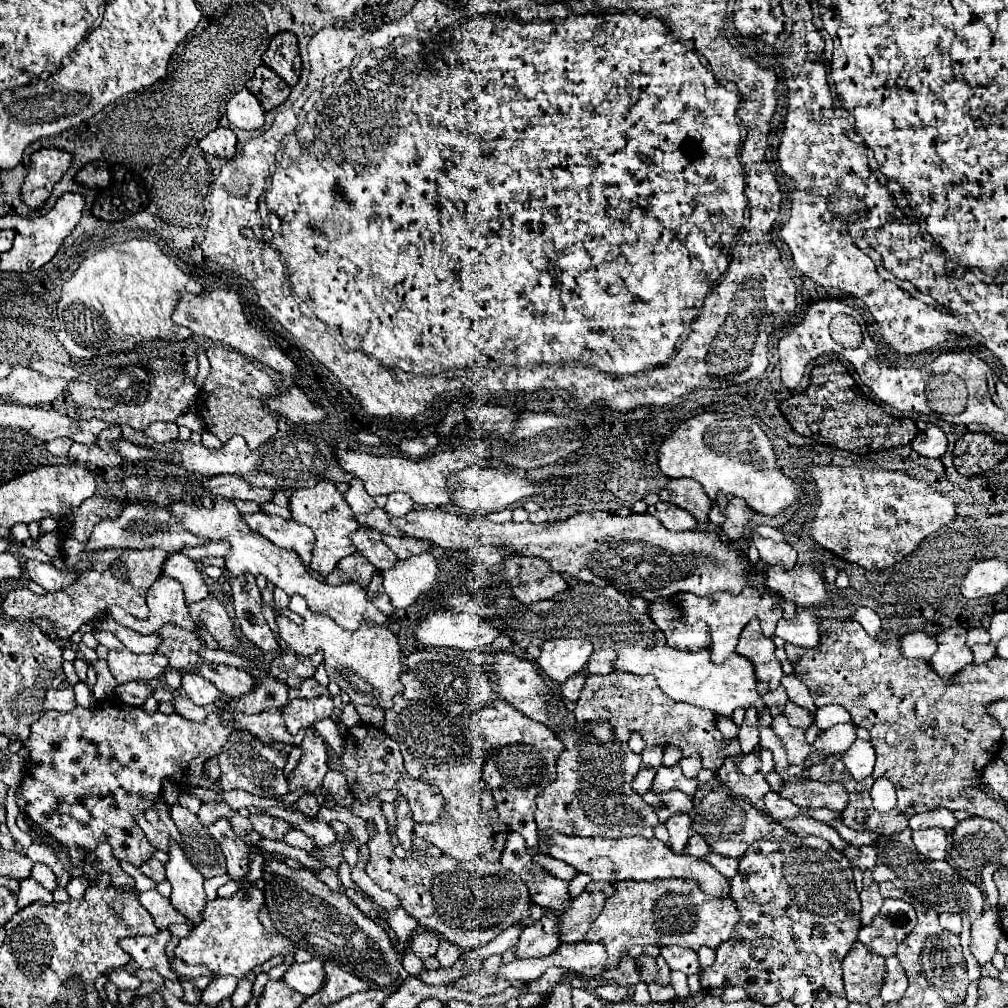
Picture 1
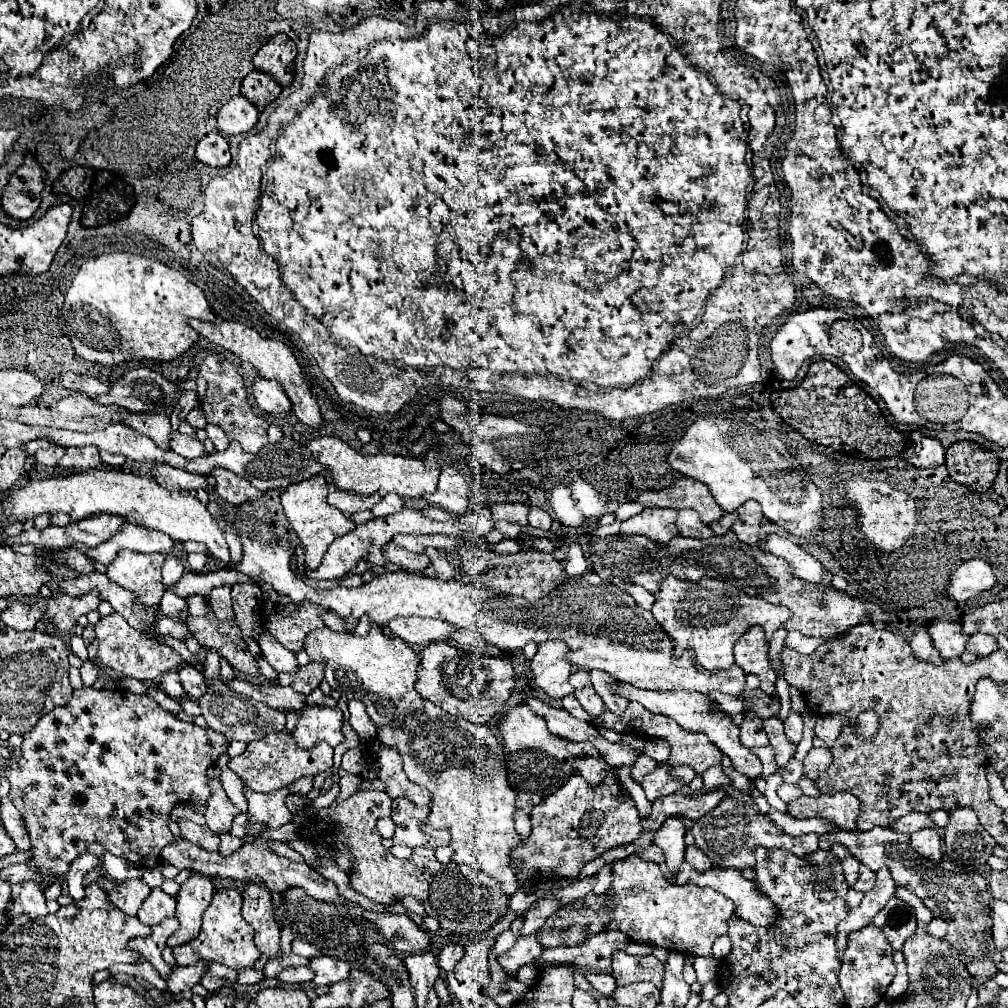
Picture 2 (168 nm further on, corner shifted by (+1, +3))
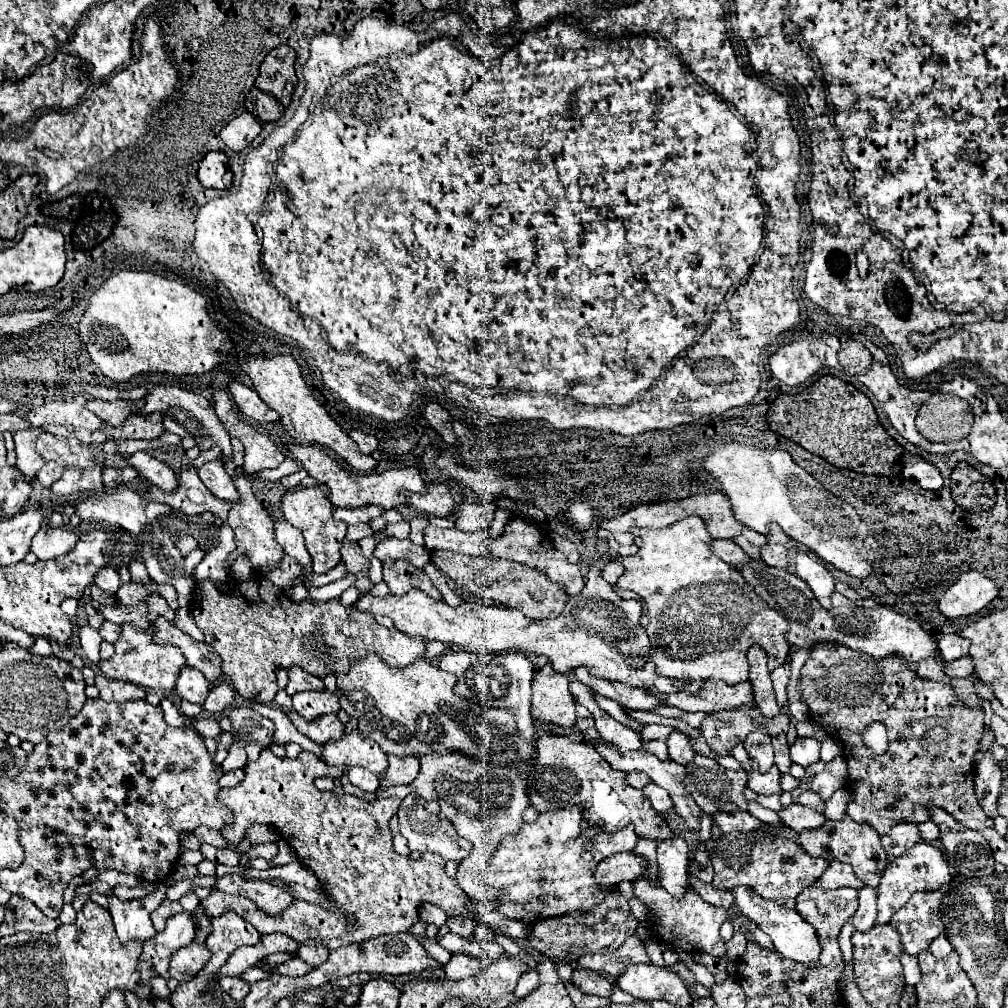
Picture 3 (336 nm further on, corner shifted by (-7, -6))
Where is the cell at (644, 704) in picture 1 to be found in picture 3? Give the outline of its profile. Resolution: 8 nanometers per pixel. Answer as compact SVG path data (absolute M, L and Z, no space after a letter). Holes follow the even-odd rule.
M672 733L668 737L668 755L672 761L676 761L680 765L692 763L694 749L690 745L690 739L684 733Z

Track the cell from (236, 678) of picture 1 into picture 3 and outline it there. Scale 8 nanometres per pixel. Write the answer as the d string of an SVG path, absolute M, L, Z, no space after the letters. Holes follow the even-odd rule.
M296 711L288 713L292 723L296 725L296 729L306 735L308 739L312 739L314 743L322 745L322 743L328 743L328 741L338 741L342 735L344 735L344 725L340 723L340 719L336 715L328 715L328 717L320 717L320 721L312 721L312 723L306 723L304 717L300 717Z

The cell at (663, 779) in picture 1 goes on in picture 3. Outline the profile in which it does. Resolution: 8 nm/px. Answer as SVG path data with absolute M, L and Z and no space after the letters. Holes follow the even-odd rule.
M648 783L644 789L642 789L644 797L650 801L650 805L658 811L658 813L664 813L664 811L670 811L674 805L672 805L672 799L670 795L666 793L666 789L658 787L656 783Z

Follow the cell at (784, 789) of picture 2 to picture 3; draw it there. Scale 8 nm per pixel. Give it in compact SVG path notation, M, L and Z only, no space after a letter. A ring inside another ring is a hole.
M810 789L804 791L804 793L798 797L798 803L800 803L800 805L806 805L806 807L810 807L810 809L814 809L814 811L824 811L824 799L820 799L820 795L818 795L818 793L812 793Z

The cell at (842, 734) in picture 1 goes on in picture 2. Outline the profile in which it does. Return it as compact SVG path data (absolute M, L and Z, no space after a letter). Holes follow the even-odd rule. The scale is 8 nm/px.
M812 748L804 758L804 776L814 780L820 772L824 772L832 762L832 754L828 748Z

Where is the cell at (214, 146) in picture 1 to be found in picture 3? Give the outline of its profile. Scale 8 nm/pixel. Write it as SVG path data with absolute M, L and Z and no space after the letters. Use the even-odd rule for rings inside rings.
M220 151L208 153L198 169L198 181L208 189L228 189L232 173L228 169L228 157Z

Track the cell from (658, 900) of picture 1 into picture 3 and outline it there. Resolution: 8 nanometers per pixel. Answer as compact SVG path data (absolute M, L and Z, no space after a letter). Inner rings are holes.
M644 871L644 877L640 881L634 881L634 897L640 899L640 901L644 901L648 905L648 909L654 911L656 919L650 923L652 925L650 931L668 949L682 947L688 953L702 951L702 953L708 953L708 955L718 957L718 959L726 957L724 939L720 937L720 925L728 919L728 909L712 907L700 895L696 895L692 891L688 891L684 895L684 899L678 901L670 893L666 893L664 889L660 889L658 881L656 881L656 885L650 885L648 871Z

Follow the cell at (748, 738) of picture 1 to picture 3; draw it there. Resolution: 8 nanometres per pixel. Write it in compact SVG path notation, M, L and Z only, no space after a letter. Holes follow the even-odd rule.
M764 729L750 733L746 737L746 741L744 741L744 749L758 763L760 773L766 773L774 765L774 753L772 753L772 745L770 745L770 735L766 735Z

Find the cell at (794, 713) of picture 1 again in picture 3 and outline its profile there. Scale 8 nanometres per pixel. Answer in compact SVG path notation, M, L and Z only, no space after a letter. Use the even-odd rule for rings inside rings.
M798 737L794 741L794 745L790 747L790 759L802 767L808 767L816 761L820 761L820 741L816 739L804 739L804 737Z

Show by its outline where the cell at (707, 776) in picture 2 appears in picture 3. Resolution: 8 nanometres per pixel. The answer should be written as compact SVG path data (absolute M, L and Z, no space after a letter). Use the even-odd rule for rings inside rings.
M698 755L684 777L684 787L694 797L696 805L708 815L714 815L726 803L734 803L746 811L748 801L742 793L746 787L744 769L730 771L718 765L714 759Z

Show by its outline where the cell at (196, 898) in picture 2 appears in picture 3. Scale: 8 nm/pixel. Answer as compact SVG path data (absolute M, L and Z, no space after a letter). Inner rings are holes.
M202 907L196 909L196 921L200 921L200 925L198 925L200 933L198 933L196 941L192 941L188 947L182 947L172 953L168 973L170 973L170 977L178 979L180 983L194 979L198 975L198 971L202 971L210 959L210 951L204 947L204 941L210 935L210 919Z

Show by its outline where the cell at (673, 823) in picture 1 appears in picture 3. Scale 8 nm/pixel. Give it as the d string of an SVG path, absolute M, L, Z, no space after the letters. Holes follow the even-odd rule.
M674 837L660 843L658 875L660 885L670 895L674 895L676 899L684 897L688 887L688 845L684 839Z

